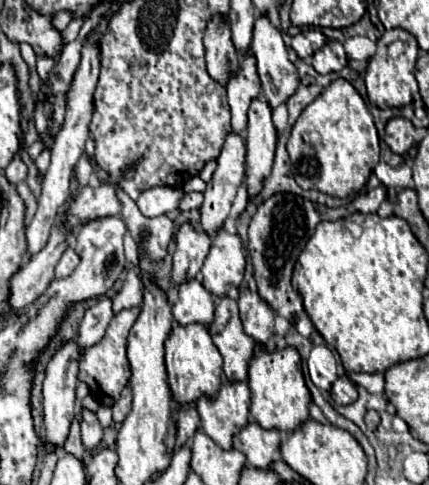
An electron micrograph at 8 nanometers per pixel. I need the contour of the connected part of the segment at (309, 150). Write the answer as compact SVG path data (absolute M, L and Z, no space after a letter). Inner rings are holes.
M336 79L300 113L286 149L294 179L302 189L318 189L346 199L366 185L374 165L380 161L380 142L373 116L360 93L346 79Z

